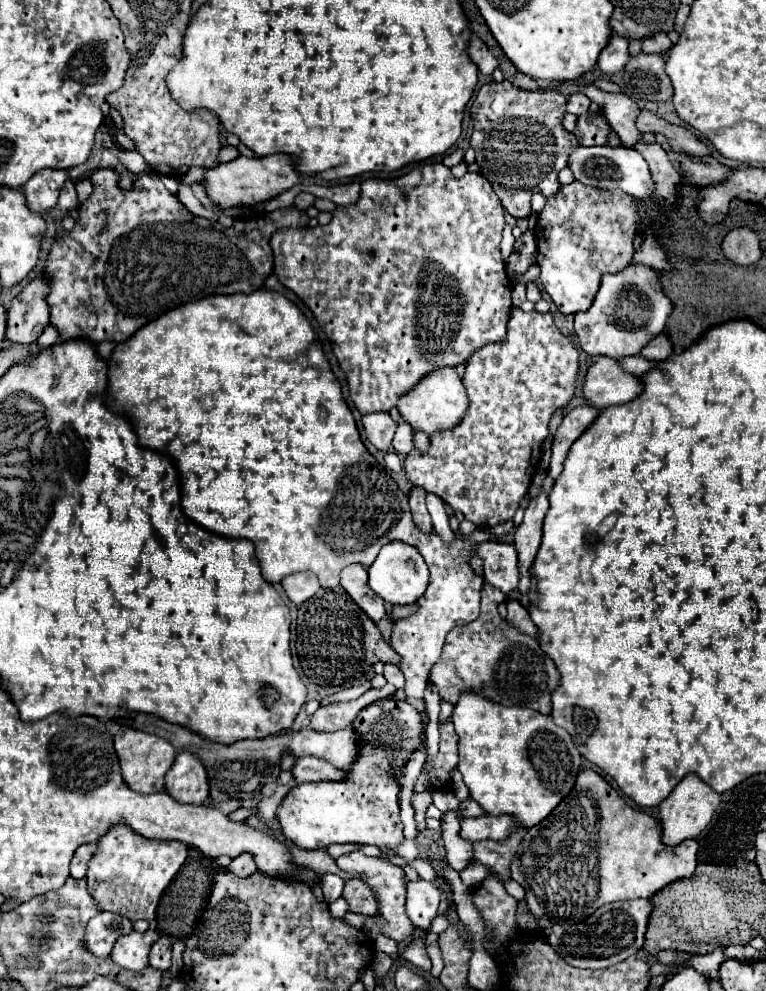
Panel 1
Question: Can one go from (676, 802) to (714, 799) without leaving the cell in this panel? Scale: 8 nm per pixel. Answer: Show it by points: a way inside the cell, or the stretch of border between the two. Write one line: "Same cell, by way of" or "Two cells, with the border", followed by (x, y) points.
Same cell, by way of (683, 803), (705, 799)

